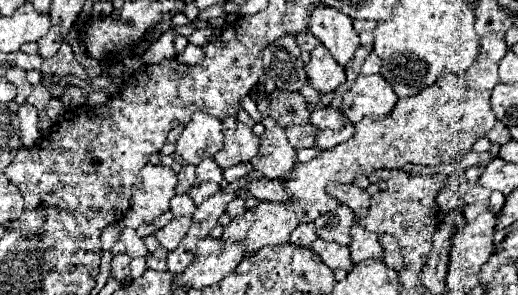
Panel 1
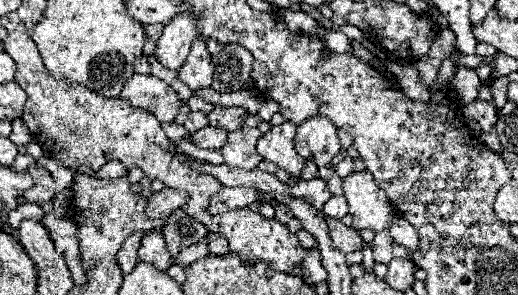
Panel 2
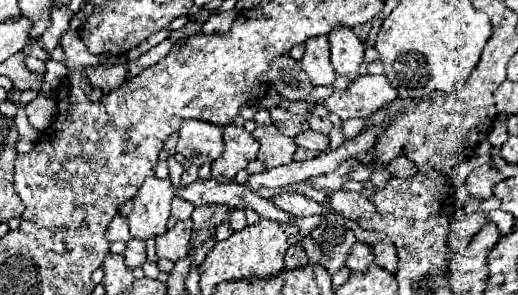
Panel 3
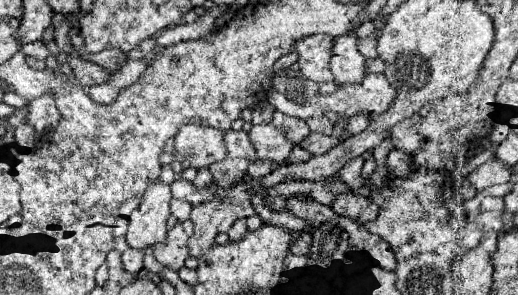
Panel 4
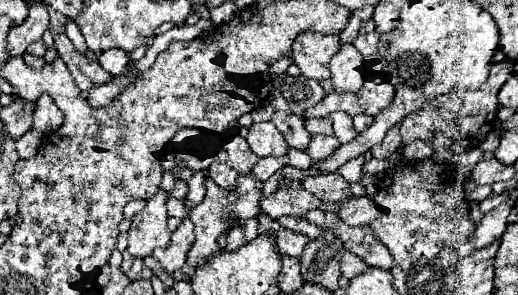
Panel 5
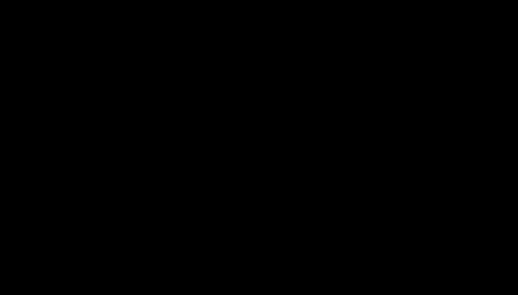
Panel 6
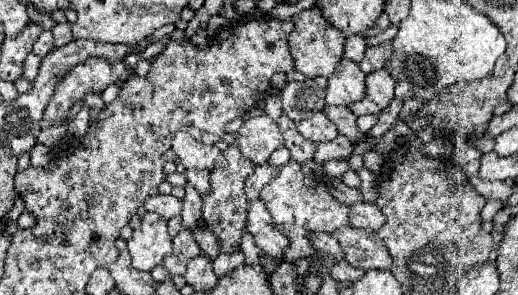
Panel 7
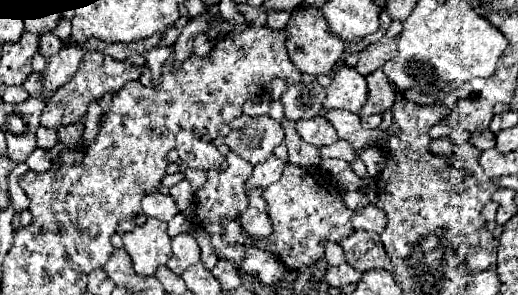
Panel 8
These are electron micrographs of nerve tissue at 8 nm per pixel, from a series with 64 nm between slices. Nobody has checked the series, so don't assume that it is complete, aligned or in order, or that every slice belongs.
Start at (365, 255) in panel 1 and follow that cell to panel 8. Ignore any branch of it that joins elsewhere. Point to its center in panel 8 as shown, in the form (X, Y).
(337, 277)

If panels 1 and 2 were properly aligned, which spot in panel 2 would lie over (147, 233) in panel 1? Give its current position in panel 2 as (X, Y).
(370, 233)

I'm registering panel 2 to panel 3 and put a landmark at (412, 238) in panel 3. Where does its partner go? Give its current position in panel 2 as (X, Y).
(105, 238)

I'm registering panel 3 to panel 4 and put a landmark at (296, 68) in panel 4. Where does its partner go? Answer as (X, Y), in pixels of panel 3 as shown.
(296, 68)

